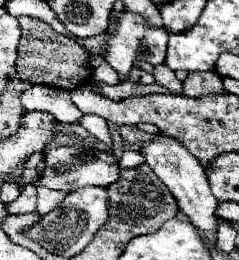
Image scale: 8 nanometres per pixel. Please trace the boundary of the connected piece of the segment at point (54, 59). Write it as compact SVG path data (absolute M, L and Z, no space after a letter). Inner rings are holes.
M23 16L19 18L19 24L21 24L21 42L17 48L17 74L23 80L43 82L43 84L51 84L55 88L71 92L81 88L89 80L89 76L93 76L91 56L81 44L73 42L71 38L63 34L53 32L49 24L37 18Z

